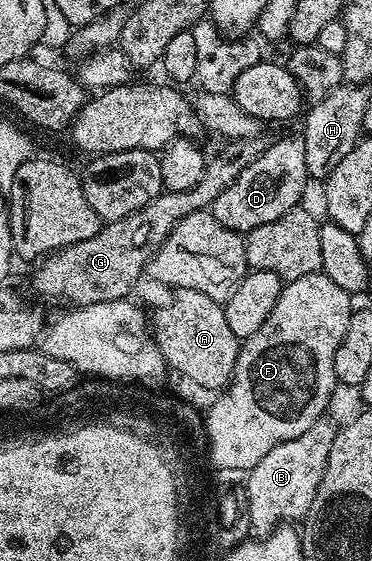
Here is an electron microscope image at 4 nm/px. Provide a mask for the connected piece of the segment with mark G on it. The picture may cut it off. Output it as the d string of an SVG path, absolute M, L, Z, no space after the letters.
M264 135L250 140L228 141L218 156L210 155L205 162L203 178L191 186L191 190L178 192L162 191L150 204L143 206L127 218L110 220L91 238L75 242L57 252L50 252L36 265L33 272L33 288L45 300L66 300L69 306L94 304L95 302L115 302L124 300L129 291L146 275L149 257L158 244L169 236L169 231L187 214L212 209L215 198L243 174L243 170L255 158L263 154L267 147Z

